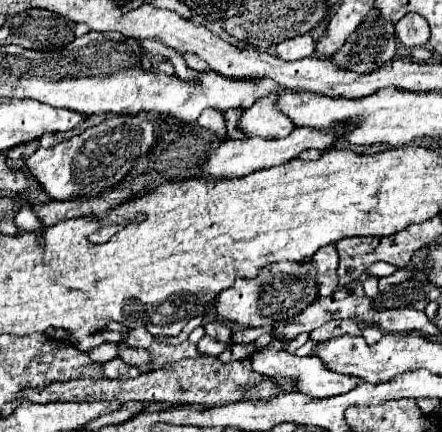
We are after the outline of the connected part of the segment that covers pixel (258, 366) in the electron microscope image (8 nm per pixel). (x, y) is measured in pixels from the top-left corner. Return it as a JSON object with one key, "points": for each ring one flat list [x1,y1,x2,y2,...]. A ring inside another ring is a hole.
{"points":[[275,348,255,350,253,354,249,354,249,360,251,360,251,368,257,374,263,374,263,376,269,376,269,378,277,378,277,376,295,378,299,392,313,394,317,398,331,398,331,396,337,396,337,394,345,394,361,382,355,376,341,376,341,374,333,374,331,370,325,370,325,366,321,366,319,358,313,358,313,356,299,358,295,354,289,354,287,350,275,350]]}

